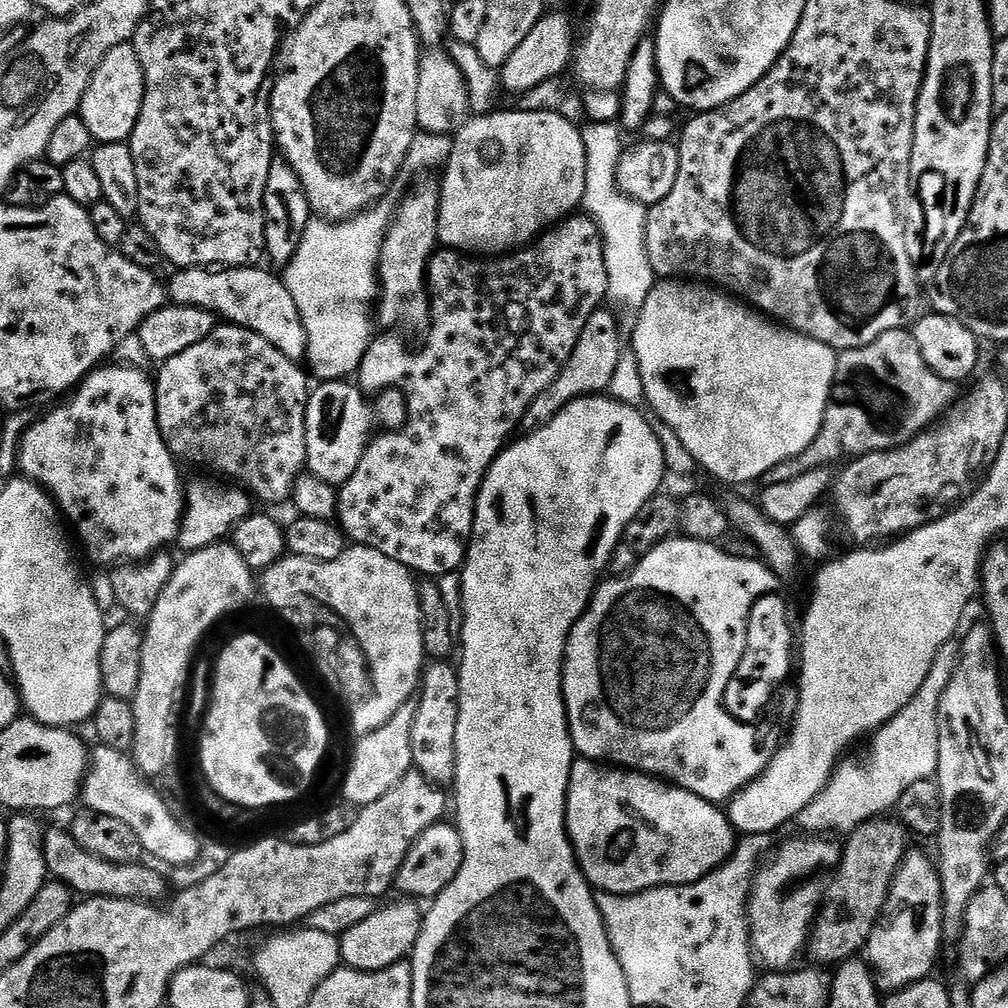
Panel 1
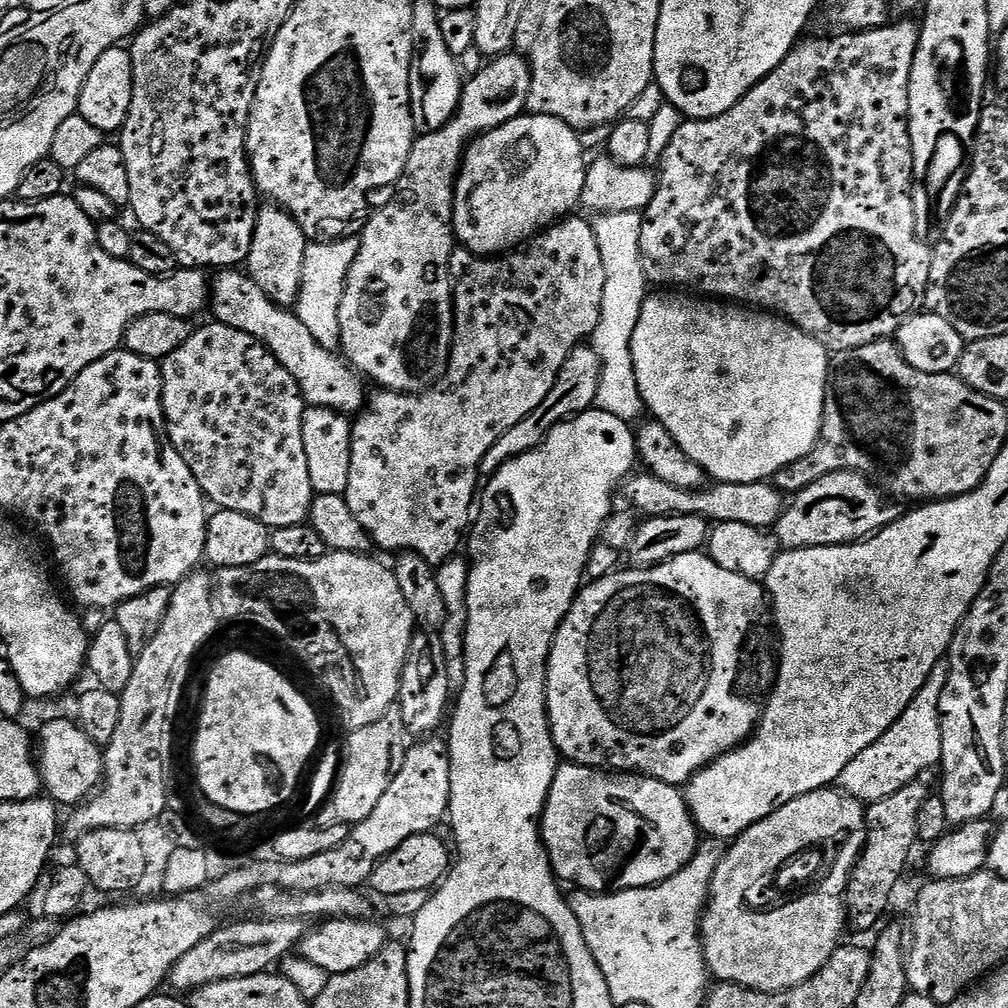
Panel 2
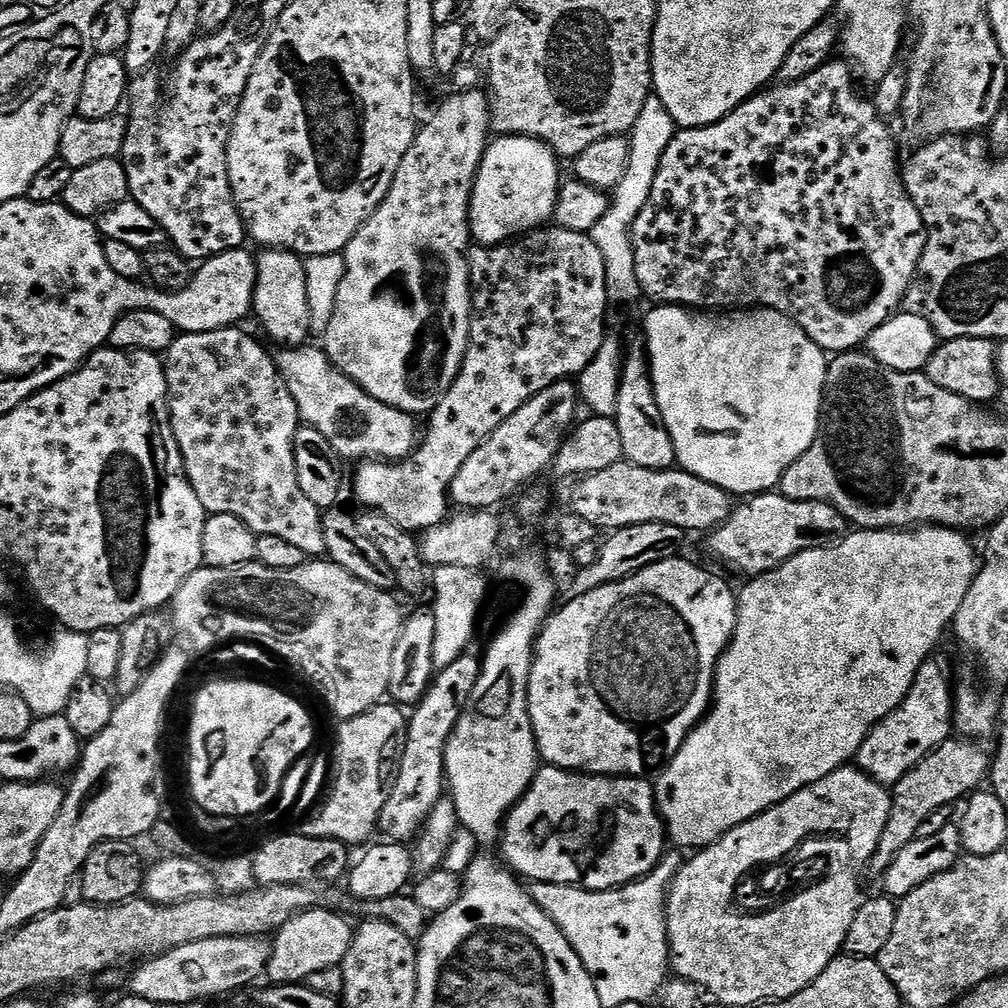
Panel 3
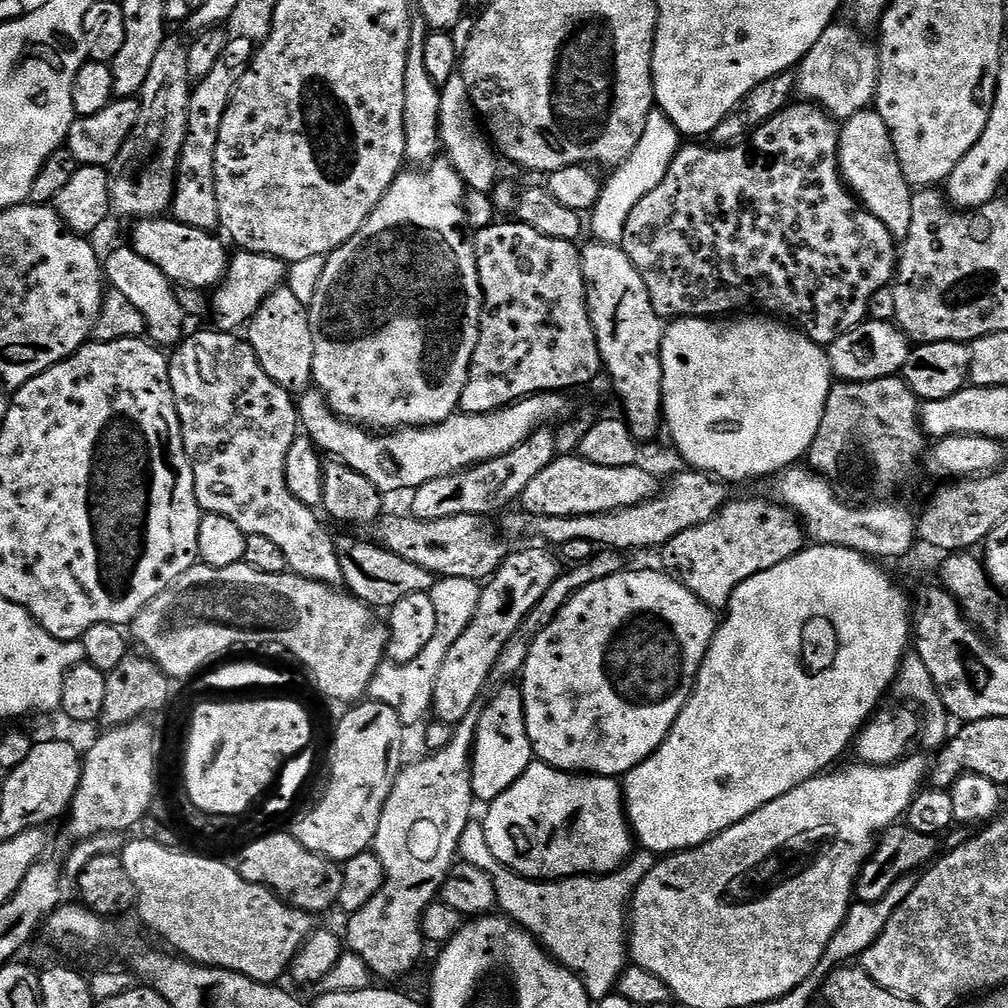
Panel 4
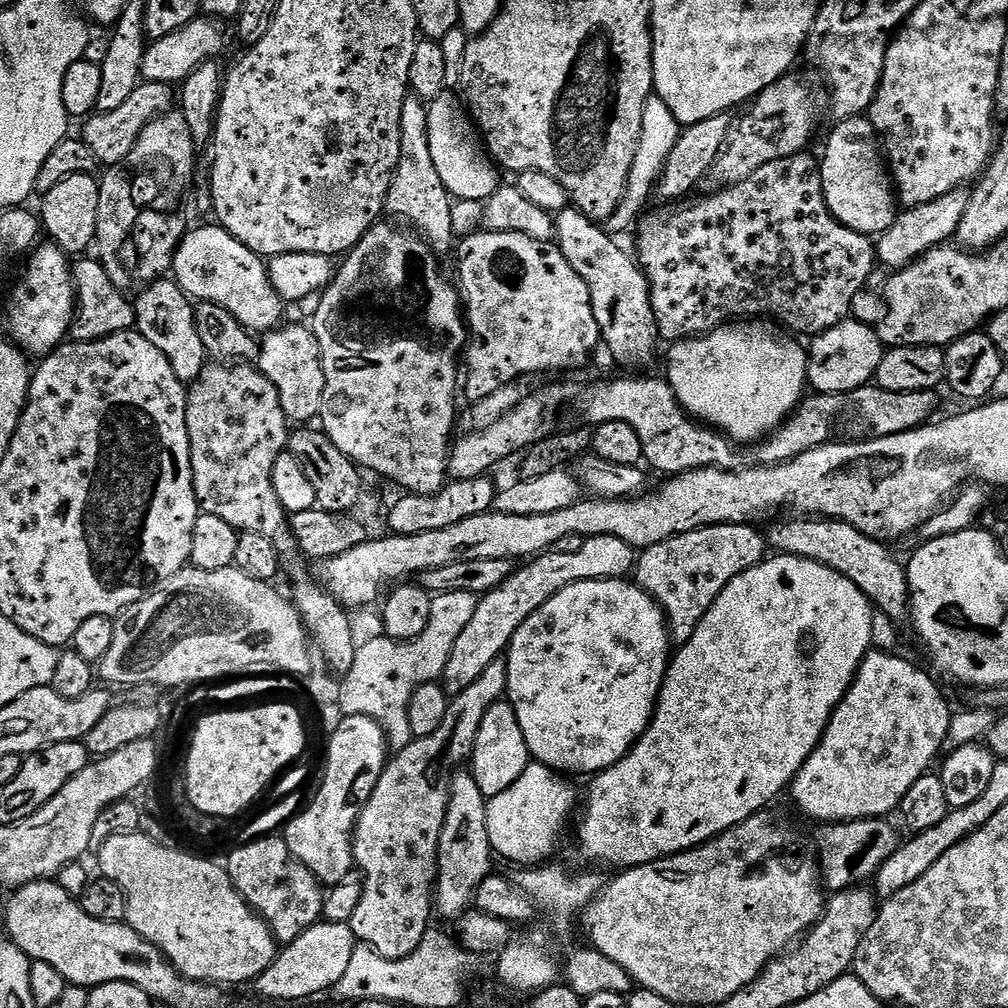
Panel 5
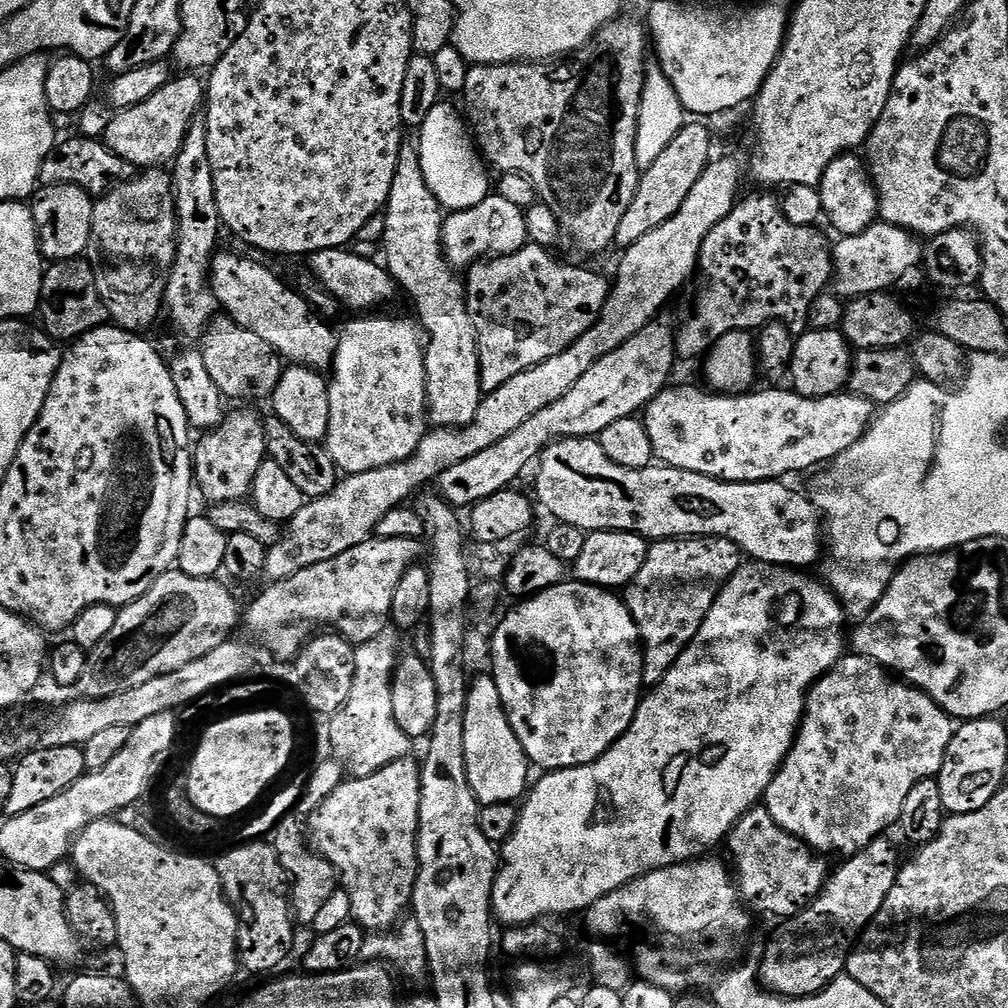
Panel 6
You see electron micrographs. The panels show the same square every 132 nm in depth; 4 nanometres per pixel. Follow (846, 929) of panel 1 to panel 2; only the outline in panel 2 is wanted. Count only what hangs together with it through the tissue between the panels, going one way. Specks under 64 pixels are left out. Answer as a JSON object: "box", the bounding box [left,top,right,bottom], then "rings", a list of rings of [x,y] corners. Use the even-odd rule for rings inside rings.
{"box":[844,778,930,932],"rings":[[[921,778],[910,782],[902,786],[898,794],[890,794],[890,798],[867,805],[864,817],[868,823],[868,841],[864,843],[864,851],[847,878],[848,893],[844,896],[848,920],[860,932],[870,931],[883,918],[904,876],[904,867],[912,856],[912,847],[917,847],[918,810],[922,810],[922,802],[926,802],[930,794],[926,781]]]}

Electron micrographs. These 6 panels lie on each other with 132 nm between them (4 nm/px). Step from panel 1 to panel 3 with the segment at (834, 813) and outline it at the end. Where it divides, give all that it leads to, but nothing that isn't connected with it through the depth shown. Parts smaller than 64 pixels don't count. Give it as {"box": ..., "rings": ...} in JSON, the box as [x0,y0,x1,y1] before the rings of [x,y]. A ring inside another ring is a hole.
{"box":[855,658,954,786],"rings":[[[936,658],[922,662],[906,698],[882,722],[872,727],[872,733],[856,752],[855,763],[871,780],[885,786],[900,781],[926,754],[930,754],[954,732],[954,688]]]}

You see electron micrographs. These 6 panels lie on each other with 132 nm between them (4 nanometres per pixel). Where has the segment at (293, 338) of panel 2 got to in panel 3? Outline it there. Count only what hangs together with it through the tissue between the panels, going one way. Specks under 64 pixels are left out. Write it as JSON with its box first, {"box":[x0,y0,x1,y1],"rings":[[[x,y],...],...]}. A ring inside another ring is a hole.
{"box":[274,346,418,462],"rings":[[[288,346],[274,356],[278,370],[290,390],[290,398],[294,398],[298,406],[301,421],[307,427],[318,430],[318,434],[323,434],[344,462],[391,462],[412,455],[418,443],[417,417],[368,396],[358,382],[351,380],[332,364],[332,359],[324,353],[323,347],[308,347]]]}

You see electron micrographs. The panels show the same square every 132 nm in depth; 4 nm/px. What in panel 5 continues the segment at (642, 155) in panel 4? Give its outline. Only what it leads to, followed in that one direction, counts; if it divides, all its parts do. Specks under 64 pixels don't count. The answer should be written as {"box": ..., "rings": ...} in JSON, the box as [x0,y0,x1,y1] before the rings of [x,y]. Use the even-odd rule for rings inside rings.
{"box":[606,98,682,233],"rings":[[[658,98],[646,102],[646,110],[642,110],[642,138],[638,142],[638,154],[634,154],[634,166],[630,170],[628,188],[624,191],[618,210],[606,221],[607,227],[613,233],[624,232],[632,223],[633,227],[641,219],[645,211],[643,208],[648,199],[653,199],[666,160],[670,158],[670,152],[674,150],[674,144],[678,142],[681,131],[682,125],[674,118],[674,114],[670,114],[670,106],[666,106],[666,102]]]}

